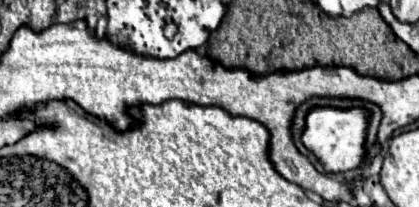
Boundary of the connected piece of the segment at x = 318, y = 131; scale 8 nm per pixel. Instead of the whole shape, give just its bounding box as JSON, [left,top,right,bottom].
[302,108,368,172]

